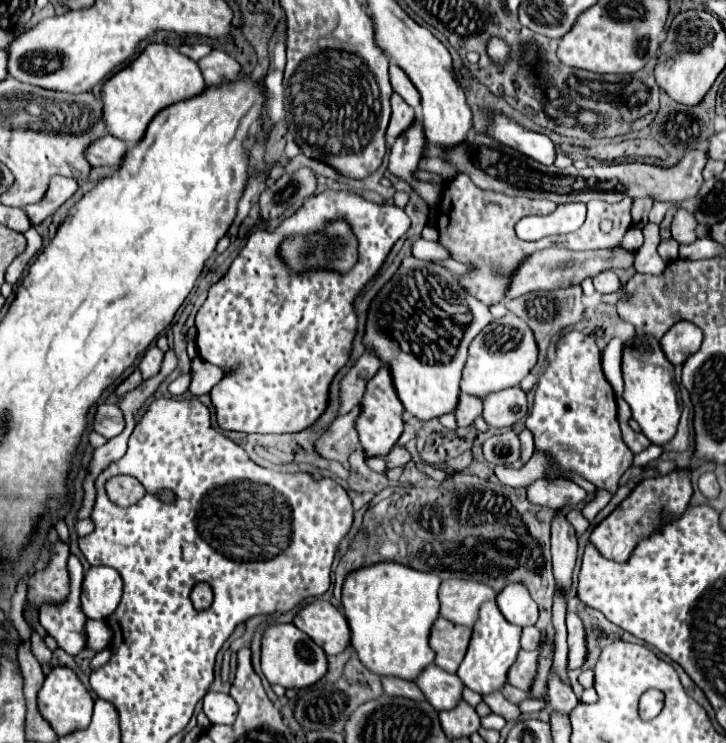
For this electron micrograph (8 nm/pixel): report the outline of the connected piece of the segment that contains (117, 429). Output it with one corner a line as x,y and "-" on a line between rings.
98,404
92,428
104,438
112,438
124,430
124,416
114,404

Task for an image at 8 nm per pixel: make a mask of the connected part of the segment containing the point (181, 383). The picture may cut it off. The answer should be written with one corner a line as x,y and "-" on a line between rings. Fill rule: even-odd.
182,374
168,386
168,390
170,390
172,396
180,396
188,390
188,386
190,386
190,374

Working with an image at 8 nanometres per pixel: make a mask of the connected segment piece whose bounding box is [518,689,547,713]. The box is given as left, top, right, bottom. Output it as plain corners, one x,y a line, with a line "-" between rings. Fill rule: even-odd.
547,689
542,699
533,700
529,698
521,702
520,704
518,704
518,707
524,713
542,711
542,710
545,710
547,707
546,698
547,698

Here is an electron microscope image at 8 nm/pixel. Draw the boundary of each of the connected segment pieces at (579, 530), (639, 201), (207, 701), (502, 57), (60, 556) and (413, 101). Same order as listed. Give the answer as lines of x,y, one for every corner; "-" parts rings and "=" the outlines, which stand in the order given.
572,510
572,512
568,512
568,516
566,516
566,520
574,526
574,530
576,530
576,536
582,536
586,530
588,530
588,520
578,512
578,510
=
632,198
632,224
638,228
638,230
642,230
644,226
646,226
646,222
648,222
648,212
650,212
650,208
653,206
653,202
656,200
652,198
=
208,692
202,700
204,704
204,714
214,722
214,724
232,724
236,720
238,706
236,702
224,694
224,692
=
492,38
488,42
488,54
494,62
506,62
508,60
508,46
500,38
=
56,540
50,548
50,562
42,572
34,572
28,580
28,600
36,606
42,602
58,602
68,594
68,544
64,540
=
396,64
390,66
390,84
392,84
394,92
404,98
406,104
410,104
414,110
420,110
420,94
418,94
418,90
408,80
404,70
400,70

